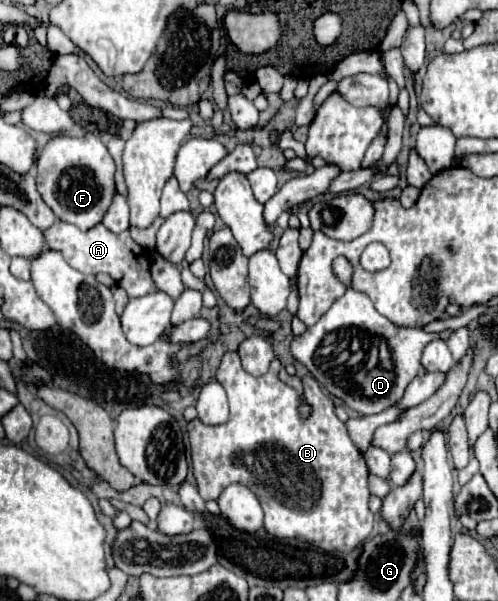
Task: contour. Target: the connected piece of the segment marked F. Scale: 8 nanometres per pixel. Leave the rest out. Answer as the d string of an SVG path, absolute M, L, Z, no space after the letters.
M86 132L82 136L58 134L48 140L36 162L36 184L40 196L56 214L58 220L76 224L80 230L90 230L106 216L116 194L114 160L98 134Z

